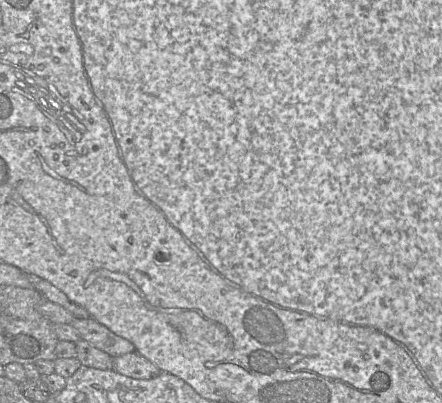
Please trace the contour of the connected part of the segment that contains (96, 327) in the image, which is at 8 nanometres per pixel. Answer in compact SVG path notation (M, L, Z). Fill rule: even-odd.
M94 318L77 319L71 325L79 332L81 339L106 352L112 358L135 352L135 346L127 339L116 335Z

